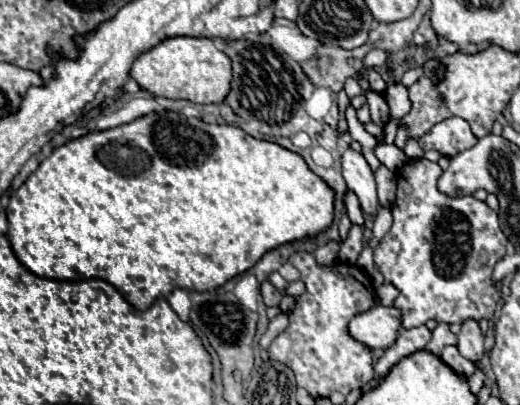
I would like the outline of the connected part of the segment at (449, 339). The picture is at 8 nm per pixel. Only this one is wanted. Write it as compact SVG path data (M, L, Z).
M438 324L438 328L432 332L432 340L430 340L422 350L432 352L434 356L440 356L442 348L444 348L446 344L456 344L456 342L458 342L458 340L456 340L456 336L448 330L448 326L446 326L446 324Z

